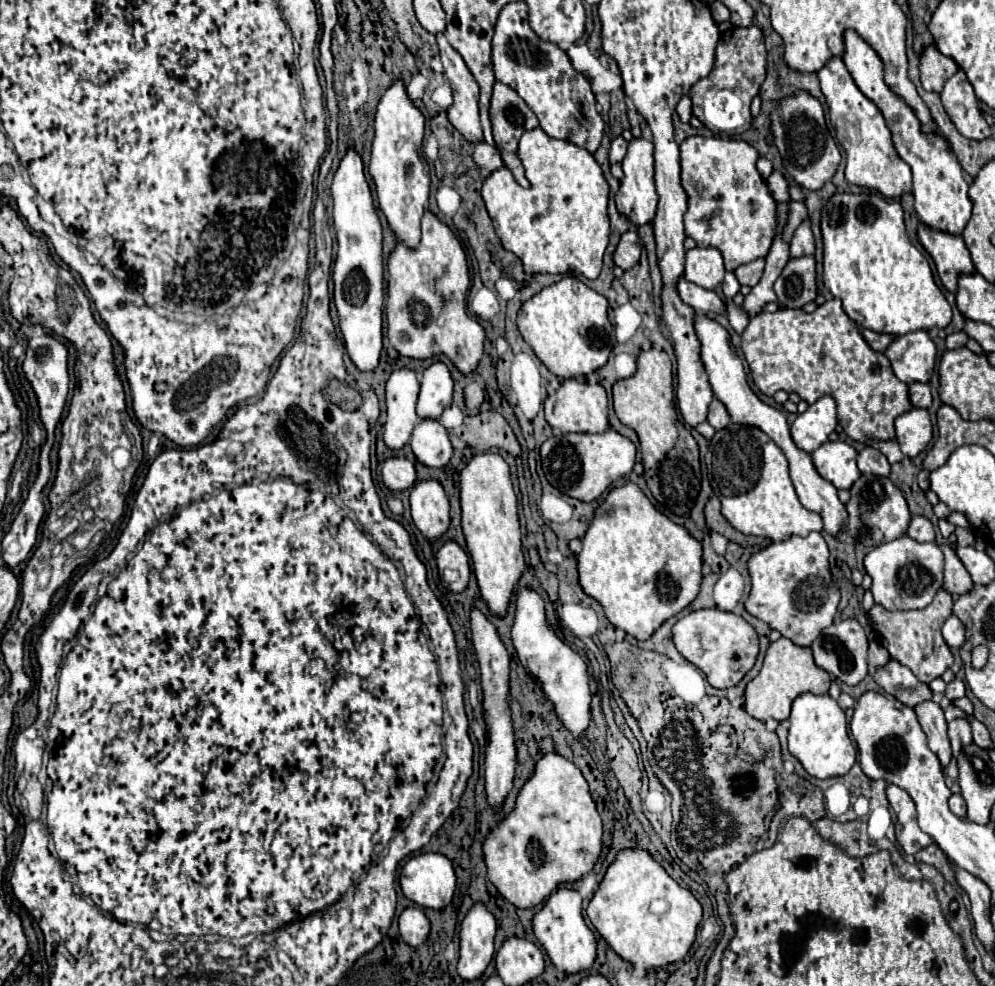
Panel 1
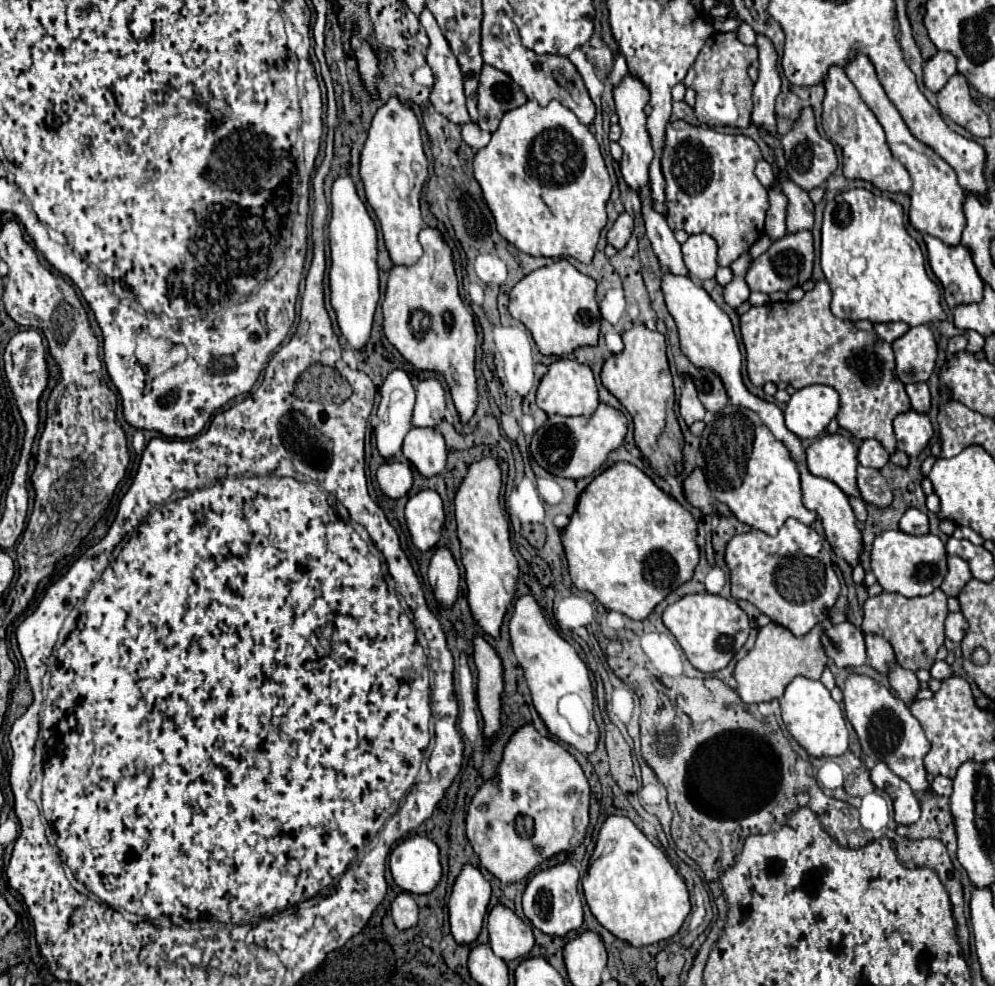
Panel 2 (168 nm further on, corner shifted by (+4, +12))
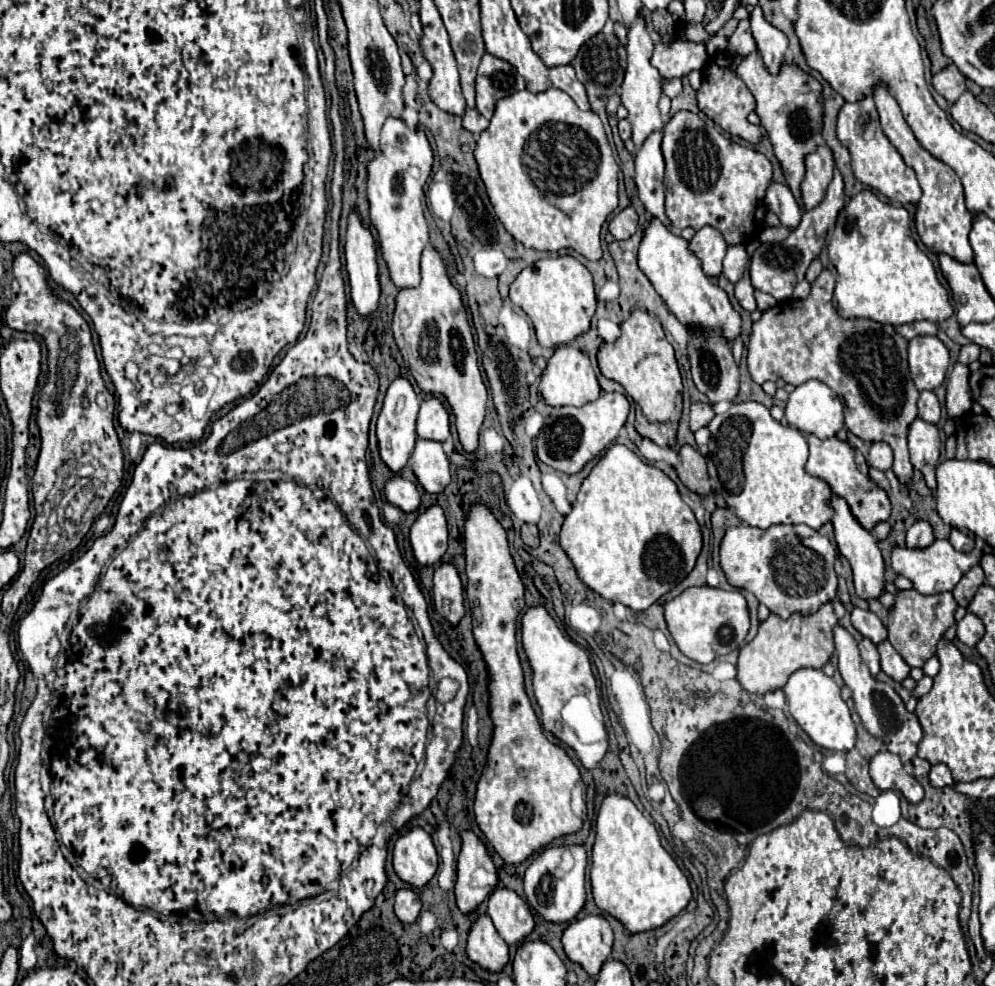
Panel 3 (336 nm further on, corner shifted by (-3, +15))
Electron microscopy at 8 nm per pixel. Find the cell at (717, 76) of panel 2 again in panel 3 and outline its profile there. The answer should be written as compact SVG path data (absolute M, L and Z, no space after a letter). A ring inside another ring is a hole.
M727 51L711 55L703 67L703 79L701 79L701 89L697 91L697 101L699 101L699 109L709 119L713 119L723 131L731 135L739 135L749 143L757 143L763 137L763 133L757 125L751 125L747 121L747 115L755 111L755 99L735 71L741 61L743 61L741 55L731 55Z

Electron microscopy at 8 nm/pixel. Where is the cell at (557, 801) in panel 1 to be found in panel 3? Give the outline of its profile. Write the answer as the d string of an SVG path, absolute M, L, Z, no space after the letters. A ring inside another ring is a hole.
M473 503L465 519L465 559L473 635L491 675L491 717L495 725L489 747L489 759L495 763L495 769L491 779L483 777L477 783L475 821L501 859L507 865L519 865L553 839L577 833L583 827L583 819L571 809L571 793L581 783L581 773L565 749L543 735L525 695L515 641L515 619L525 607L525 587L509 551L507 531L483 503Z

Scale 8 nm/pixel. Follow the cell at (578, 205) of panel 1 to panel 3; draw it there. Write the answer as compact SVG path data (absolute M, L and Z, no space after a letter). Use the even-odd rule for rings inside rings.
M561 89L543 93L513 93L497 103L489 129L479 135L475 159L485 183L489 201L503 227L527 249L559 251L573 249L589 261L601 259L601 225L617 209L617 175L619 167L613 159L601 119L593 111L581 111L575 101Z

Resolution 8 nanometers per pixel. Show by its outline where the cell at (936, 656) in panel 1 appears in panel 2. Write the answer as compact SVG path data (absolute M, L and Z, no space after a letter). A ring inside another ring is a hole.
M936 588L932 594L922 598L906 598L902 594L888 594L882 592L882 596L868 598L864 604L864 624L862 632L868 634L880 634L884 636L890 646L894 648L896 662L906 670L920 670L934 664L936 650L944 644L944 620L948 616L948 596Z

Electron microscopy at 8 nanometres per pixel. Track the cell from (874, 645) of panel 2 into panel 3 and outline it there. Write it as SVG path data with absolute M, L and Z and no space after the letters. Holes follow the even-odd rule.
M853 609L853 613L851 613L851 623L855 625L855 629L863 635L863 637L867 637L867 639L871 639L875 645L879 645L879 643L883 643L885 639L887 639L887 629L885 629L885 625L871 613L871 611L863 611L863 609Z

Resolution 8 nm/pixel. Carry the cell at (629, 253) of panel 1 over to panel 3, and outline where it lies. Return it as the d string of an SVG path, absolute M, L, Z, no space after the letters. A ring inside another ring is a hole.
M629 205L627 209L623 209L621 213L617 213L613 217L613 221L609 223L609 231L617 241L629 239L635 231L637 231L637 213L635 209Z

